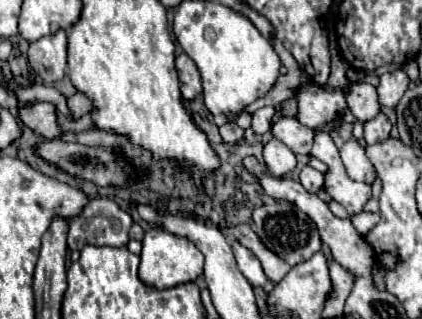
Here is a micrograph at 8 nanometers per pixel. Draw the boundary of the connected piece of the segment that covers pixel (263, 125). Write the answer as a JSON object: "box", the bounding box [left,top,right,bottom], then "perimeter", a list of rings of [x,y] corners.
{"box":[251,107,275,135],"perimeter":[[[265,107],[265,109],[259,109],[253,113],[253,121],[251,121],[251,129],[257,133],[257,135],[263,135],[269,131],[271,127],[271,117],[275,115],[275,107]]]}

